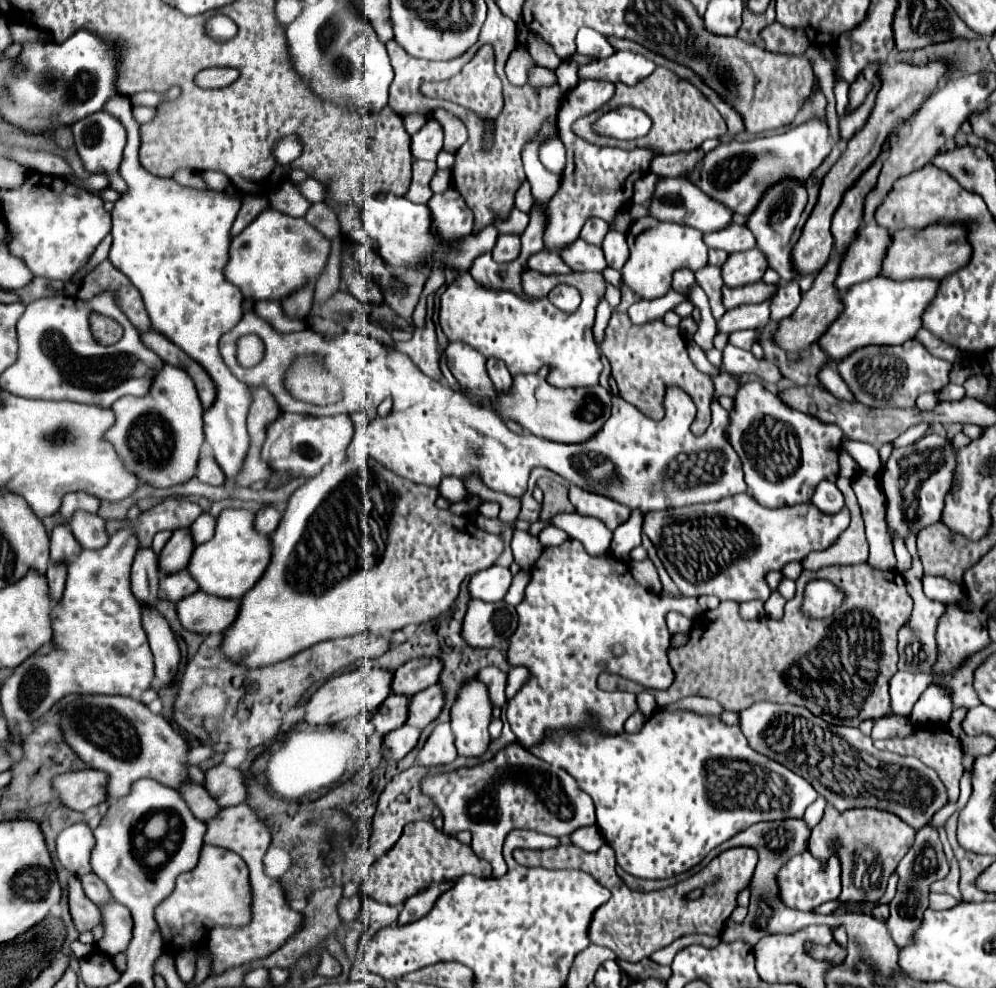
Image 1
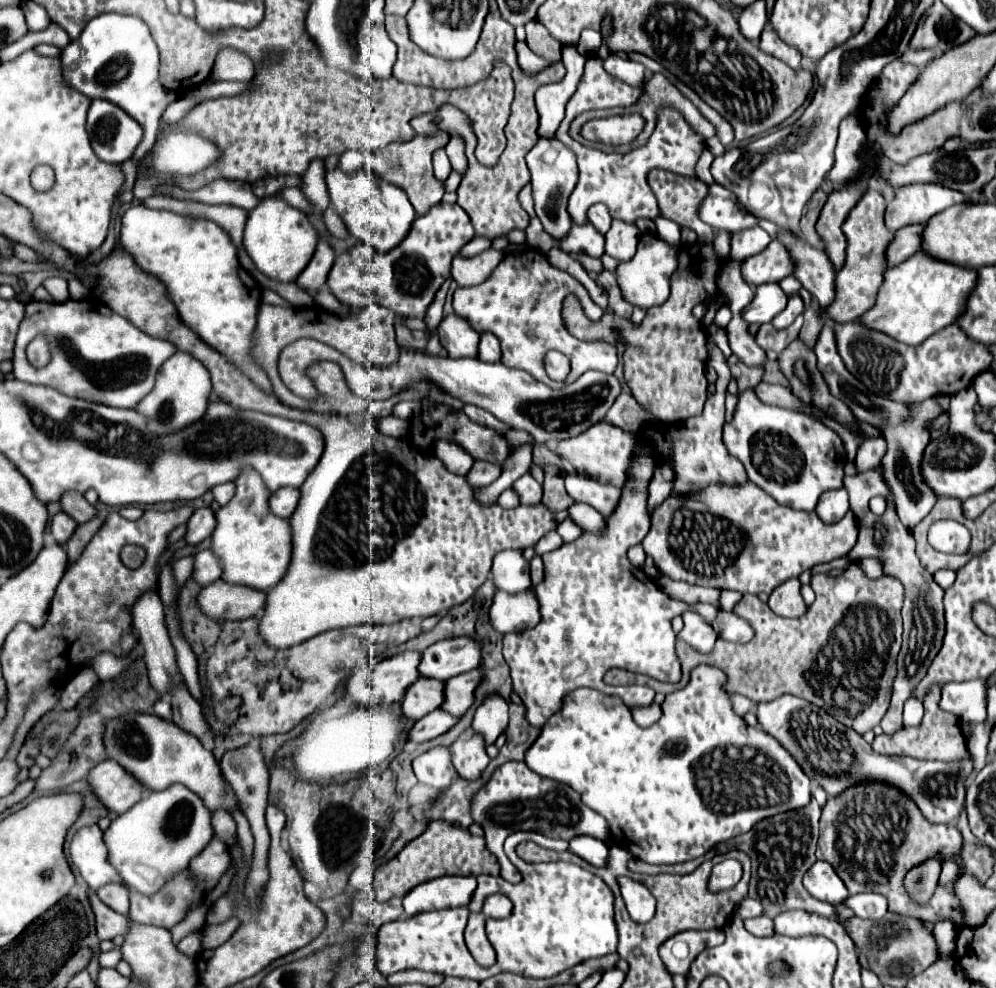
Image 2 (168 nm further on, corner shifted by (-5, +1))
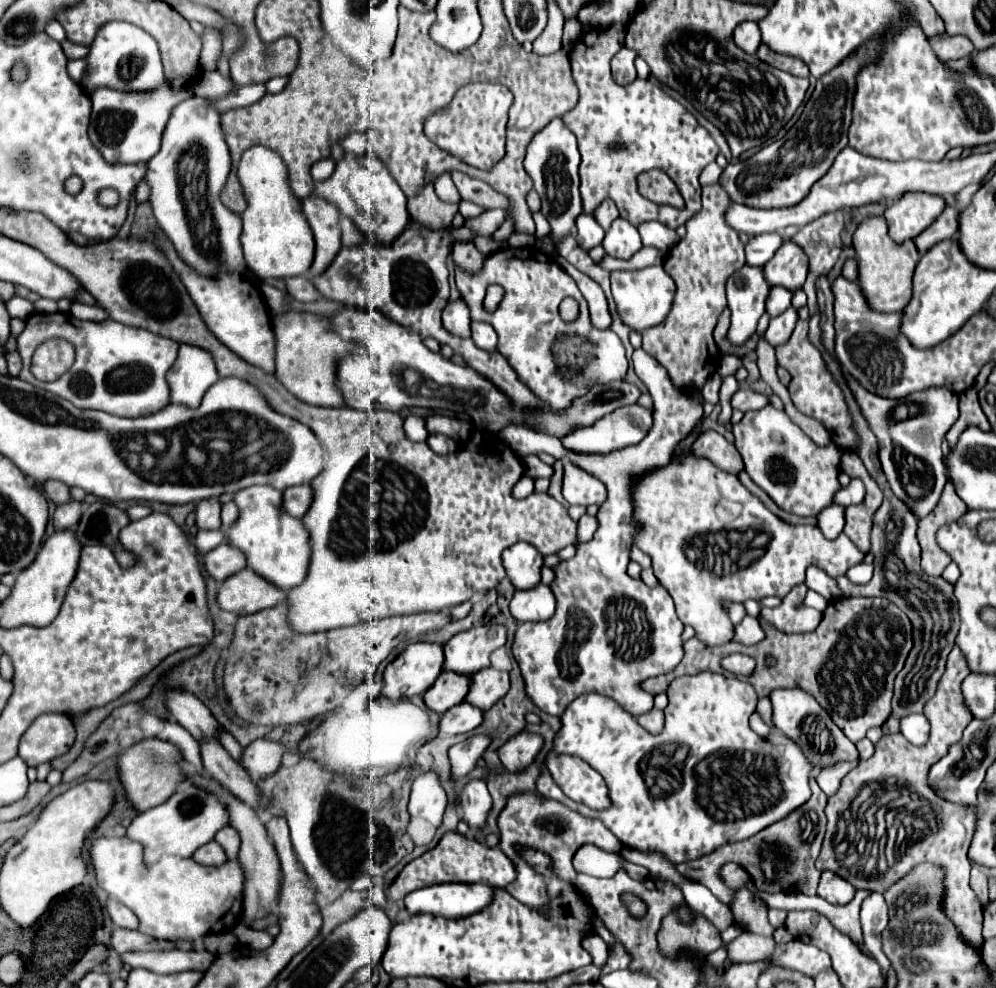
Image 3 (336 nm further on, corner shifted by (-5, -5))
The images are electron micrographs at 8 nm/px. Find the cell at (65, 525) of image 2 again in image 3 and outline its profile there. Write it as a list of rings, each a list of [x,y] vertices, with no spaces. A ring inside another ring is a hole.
[[[72,500],[68,506],[60,506],[54,512],[52,524],[56,530],[74,530],[80,520],[80,502]]]

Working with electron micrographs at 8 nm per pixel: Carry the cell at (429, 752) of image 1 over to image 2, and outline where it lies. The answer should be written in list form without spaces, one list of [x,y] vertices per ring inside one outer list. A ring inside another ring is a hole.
[[[438,746],[414,760],[414,774],[416,774],[418,782],[422,782],[434,790],[444,790],[452,782],[440,782],[440,778],[454,778],[456,770],[452,766],[452,758],[450,758],[448,750]]]

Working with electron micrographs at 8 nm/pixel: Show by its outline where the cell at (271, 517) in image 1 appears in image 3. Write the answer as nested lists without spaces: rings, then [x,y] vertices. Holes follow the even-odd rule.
[[[308,484],[292,486],[292,488],[284,490],[284,498],[282,498],[284,510],[294,518],[302,518],[308,510],[310,502],[312,502],[312,490]]]

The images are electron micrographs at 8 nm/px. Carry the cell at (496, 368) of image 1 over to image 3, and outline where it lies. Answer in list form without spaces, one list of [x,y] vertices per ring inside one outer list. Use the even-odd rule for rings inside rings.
[[[472,322],[472,340],[474,344],[484,352],[496,352],[498,336],[490,324],[484,322]]]

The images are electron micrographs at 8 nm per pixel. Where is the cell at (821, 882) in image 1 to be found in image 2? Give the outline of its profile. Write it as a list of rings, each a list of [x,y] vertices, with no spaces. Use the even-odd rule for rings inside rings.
[[[818,860],[804,876],[804,888],[818,900],[828,904],[840,904],[850,894],[844,882],[836,876],[834,868],[828,862]]]

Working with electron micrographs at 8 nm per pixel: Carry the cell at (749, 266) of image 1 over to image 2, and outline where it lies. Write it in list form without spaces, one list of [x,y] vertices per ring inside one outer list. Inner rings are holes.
[[[772,240],[764,252],[754,254],[742,262],[742,274],[754,288],[766,282],[780,282],[792,272],[794,260],[780,240]]]

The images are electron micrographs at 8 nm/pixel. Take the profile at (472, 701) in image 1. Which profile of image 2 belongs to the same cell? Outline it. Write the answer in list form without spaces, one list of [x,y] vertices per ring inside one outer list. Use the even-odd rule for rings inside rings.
[[[472,736],[468,740],[456,740],[450,746],[450,750],[454,768],[464,780],[478,780],[490,762],[484,750],[484,740],[480,736]]]

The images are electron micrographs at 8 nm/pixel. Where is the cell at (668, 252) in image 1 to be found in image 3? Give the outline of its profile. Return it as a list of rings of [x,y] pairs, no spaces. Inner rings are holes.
[[[646,266],[640,270],[614,270],[610,280],[612,280],[612,296],[618,304],[620,318],[630,328],[642,332],[650,326],[656,326],[668,316],[676,288],[674,280],[666,274],[662,266]]]

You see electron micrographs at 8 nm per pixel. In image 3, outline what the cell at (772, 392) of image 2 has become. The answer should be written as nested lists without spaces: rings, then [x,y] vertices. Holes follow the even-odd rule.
[[[742,386],[734,396],[732,396],[732,408],[738,408],[742,412],[748,412],[748,410],[760,410],[764,406],[768,406],[770,400],[768,396],[764,394],[758,394],[754,392],[752,388],[748,386]]]

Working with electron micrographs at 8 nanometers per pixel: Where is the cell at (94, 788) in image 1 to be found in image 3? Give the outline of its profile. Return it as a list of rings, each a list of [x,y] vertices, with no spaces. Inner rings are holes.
[[[142,740],[118,756],[118,778],[124,786],[126,800],[136,812],[154,808],[174,794],[176,786],[186,778],[180,760],[180,752],[162,740]]]

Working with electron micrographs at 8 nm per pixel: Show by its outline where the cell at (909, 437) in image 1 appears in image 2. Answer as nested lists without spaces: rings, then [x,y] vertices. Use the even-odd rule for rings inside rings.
[[[868,438],[860,444],[858,452],[856,452],[856,474],[862,474],[866,470],[870,470],[872,466],[876,466],[880,462],[880,458],[886,452],[886,442],[882,438]]]

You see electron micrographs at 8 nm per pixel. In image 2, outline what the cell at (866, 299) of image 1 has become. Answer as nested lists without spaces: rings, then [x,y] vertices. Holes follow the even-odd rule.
[[[916,252],[898,266],[886,272],[886,280],[878,292],[874,308],[870,308],[856,322],[880,330],[904,344],[916,346],[938,330],[954,324],[962,316],[968,296],[976,288],[978,270],[942,262],[928,252]]]

